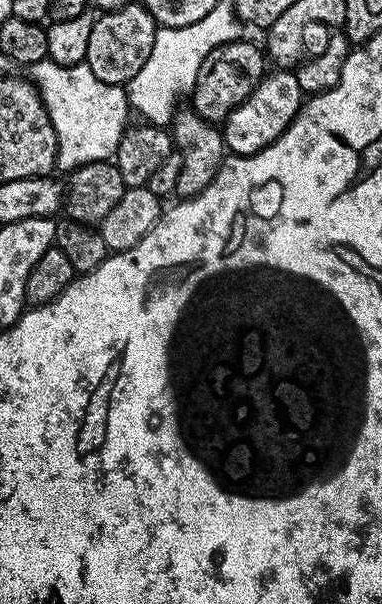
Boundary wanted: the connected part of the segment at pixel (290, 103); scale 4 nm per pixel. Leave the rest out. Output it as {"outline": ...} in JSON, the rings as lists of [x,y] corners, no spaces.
{"outline":[[[278,67],[273,71],[267,72],[248,99],[240,102],[226,116],[221,126],[222,140],[231,154],[249,155],[267,149],[293,123],[295,115],[302,109],[304,94],[297,72],[286,67]]]}

